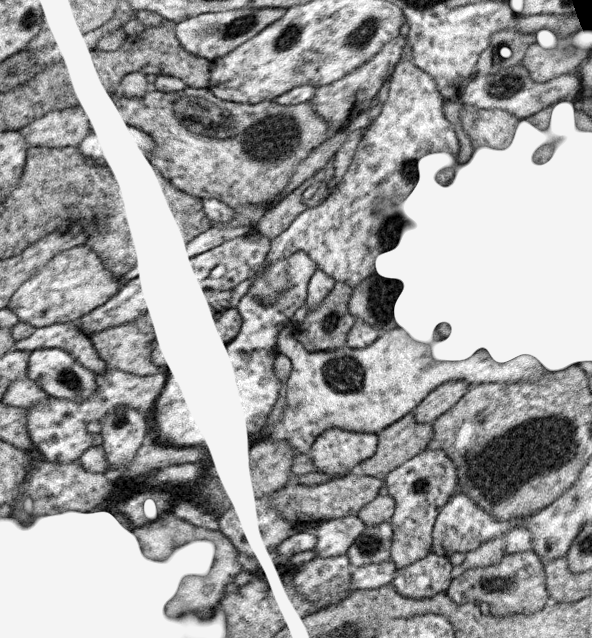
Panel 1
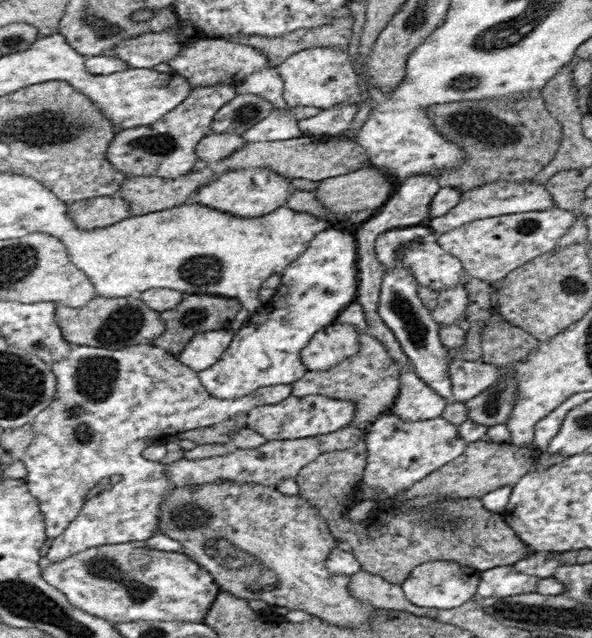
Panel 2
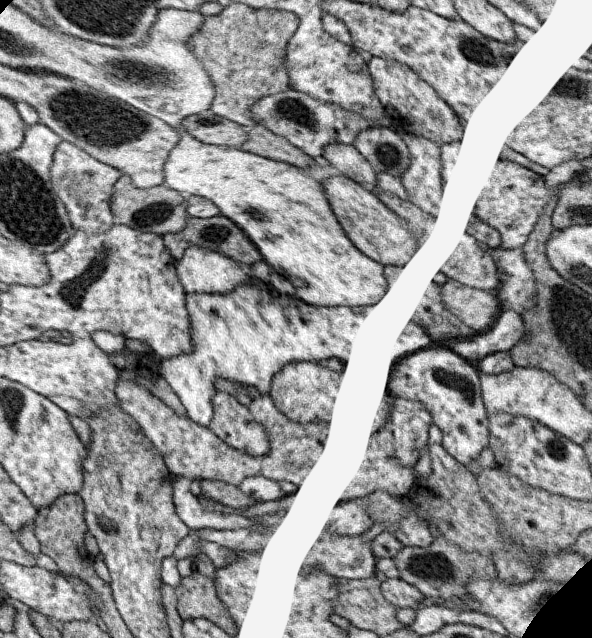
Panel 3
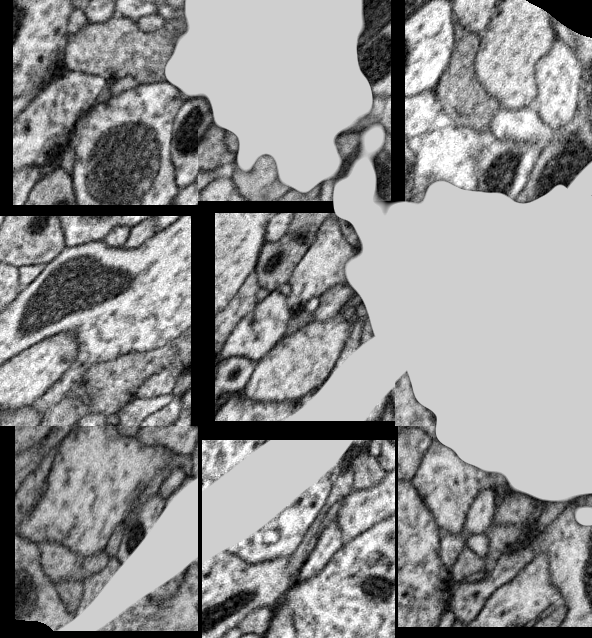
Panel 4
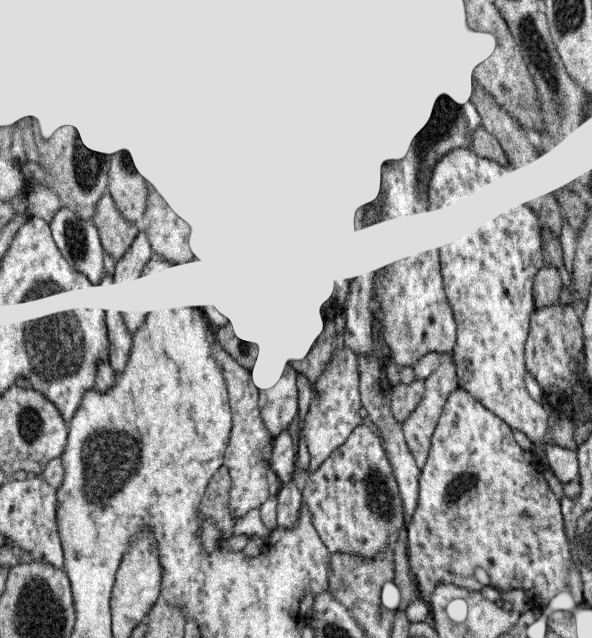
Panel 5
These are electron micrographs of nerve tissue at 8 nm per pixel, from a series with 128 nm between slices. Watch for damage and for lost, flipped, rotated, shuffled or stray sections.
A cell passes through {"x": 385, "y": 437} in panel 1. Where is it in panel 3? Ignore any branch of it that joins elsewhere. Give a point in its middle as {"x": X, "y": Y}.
{"x": 264, "y": 143}

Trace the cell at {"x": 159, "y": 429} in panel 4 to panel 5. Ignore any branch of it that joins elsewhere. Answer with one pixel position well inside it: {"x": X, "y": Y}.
{"x": 290, "y": 499}

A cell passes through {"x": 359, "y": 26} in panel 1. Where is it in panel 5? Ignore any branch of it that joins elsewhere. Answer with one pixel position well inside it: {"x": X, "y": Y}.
{"x": 490, "y": 247}

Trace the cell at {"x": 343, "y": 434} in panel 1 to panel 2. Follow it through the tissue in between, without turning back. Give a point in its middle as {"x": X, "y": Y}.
{"x": 255, "y": 192}

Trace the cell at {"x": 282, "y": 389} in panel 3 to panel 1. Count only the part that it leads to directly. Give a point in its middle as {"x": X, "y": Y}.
{"x": 228, "y": 325}

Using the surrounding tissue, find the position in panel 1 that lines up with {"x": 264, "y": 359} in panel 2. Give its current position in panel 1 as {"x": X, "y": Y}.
{"x": 267, "y": 302}

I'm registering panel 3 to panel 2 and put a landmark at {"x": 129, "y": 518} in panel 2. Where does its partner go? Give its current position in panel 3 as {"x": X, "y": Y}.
{"x": 49, "y": 372}

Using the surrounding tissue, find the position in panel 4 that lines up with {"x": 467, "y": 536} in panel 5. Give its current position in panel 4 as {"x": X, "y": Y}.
{"x": 337, "y": 627}

